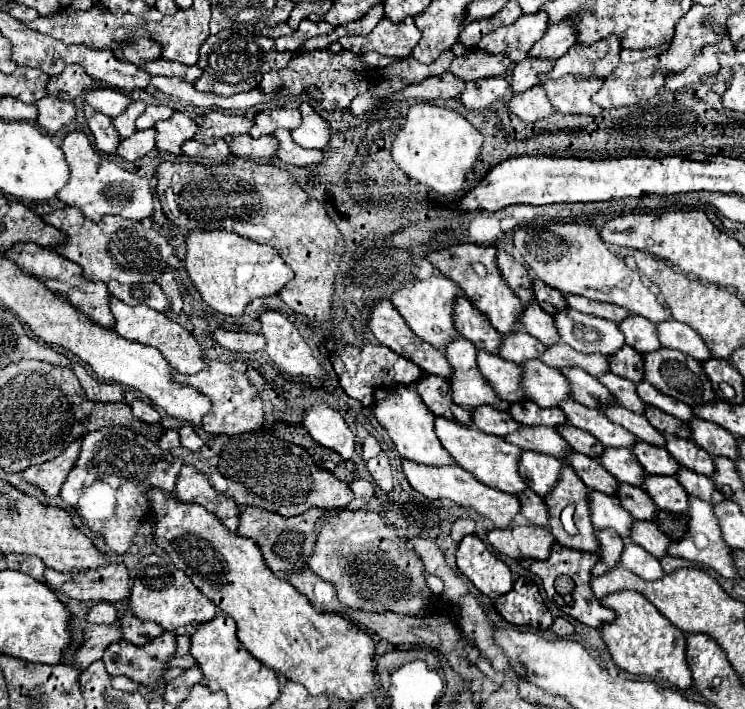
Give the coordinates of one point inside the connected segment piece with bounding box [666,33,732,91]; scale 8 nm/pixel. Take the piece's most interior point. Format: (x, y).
(707, 64)

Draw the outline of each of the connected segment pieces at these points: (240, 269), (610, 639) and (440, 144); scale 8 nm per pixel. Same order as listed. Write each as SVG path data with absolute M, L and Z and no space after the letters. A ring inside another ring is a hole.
M198 229L186 235L184 269L200 297L218 313L238 317L256 297L276 295L292 279L292 269L276 249L240 237L228 229Z
M618 591L606 595L602 603L616 613L616 619L604 623L600 631L612 661L620 669L632 675L664 679L678 689L688 689L692 685L690 667L686 663L686 635L678 627L674 627L648 599L644 599L644 595L636 591Z
M414 103L408 109L404 127L392 143L392 159L408 177L428 185L432 191L456 195L478 159L480 147L482 133L454 109L432 103Z

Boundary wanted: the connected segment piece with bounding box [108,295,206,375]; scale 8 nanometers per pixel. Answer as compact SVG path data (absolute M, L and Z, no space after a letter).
M110 295L110 311L114 315L114 325L108 327L110 331L118 333L120 337L124 339L130 339L130 341L136 341L136 343L142 343L142 345L150 345L150 347L156 347L164 359L178 371L178 373L184 373L184 375L194 375L198 371L202 371L206 367L204 359L202 359L202 349L200 345L196 343L194 335L190 335L182 325L170 321L164 313L160 311L154 311L150 307L144 307L144 305L136 305L136 307L130 307L126 303L122 303L120 299L112 297Z

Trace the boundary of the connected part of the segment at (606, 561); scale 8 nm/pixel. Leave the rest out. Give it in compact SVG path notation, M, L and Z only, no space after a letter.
M608 529L608 531L596 531L598 543L600 543L600 559L596 563L596 567L592 569L592 575L604 575L608 569L616 567L624 549L624 541L620 539L620 535L616 535L616 531Z

